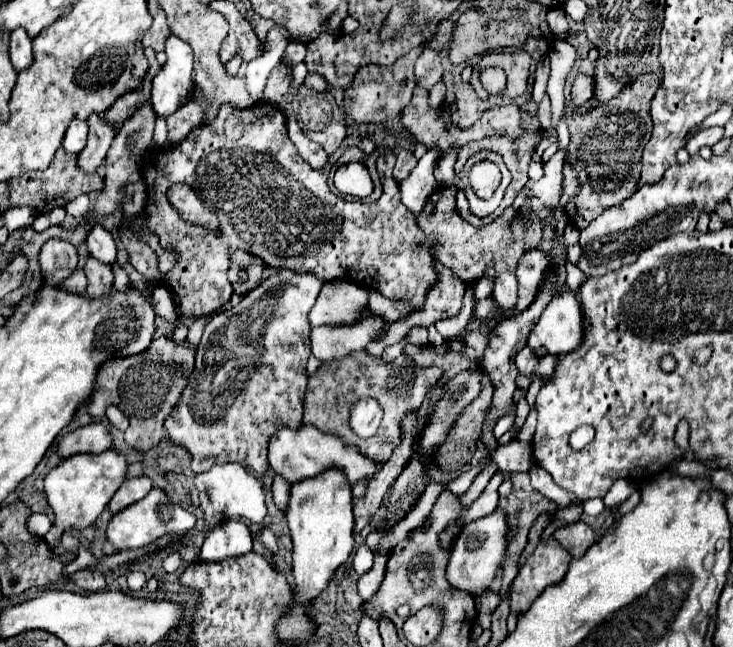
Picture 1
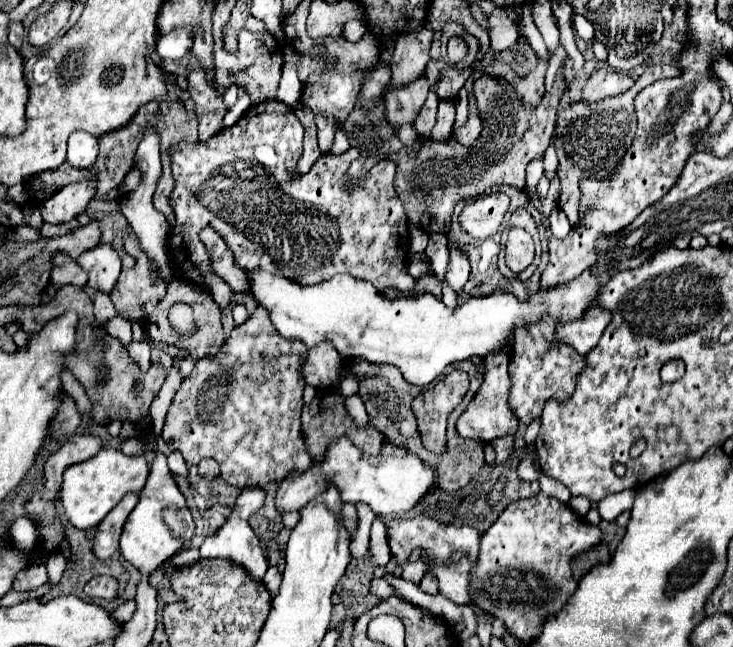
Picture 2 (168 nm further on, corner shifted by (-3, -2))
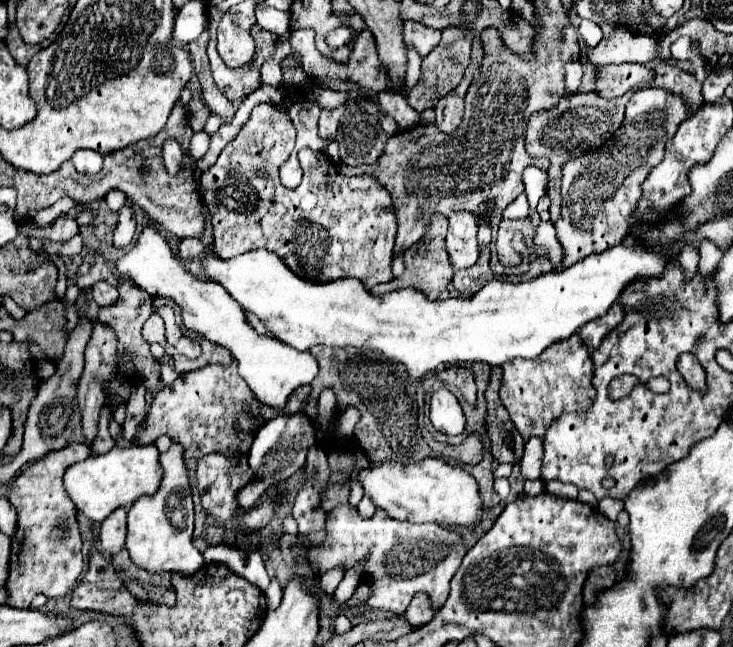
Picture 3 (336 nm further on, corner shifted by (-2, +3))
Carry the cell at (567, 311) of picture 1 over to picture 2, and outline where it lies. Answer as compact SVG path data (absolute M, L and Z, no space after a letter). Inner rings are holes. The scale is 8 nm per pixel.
M593 306L589 308L589 312L585 312L581 320L573 324L557 324L557 336L561 336L565 344L573 346L581 356L585 356L589 350L597 346L609 322L611 322L611 312L601 306Z

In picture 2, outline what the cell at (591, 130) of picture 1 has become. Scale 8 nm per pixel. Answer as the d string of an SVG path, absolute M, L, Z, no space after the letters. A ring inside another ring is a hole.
M655 64L649 66L639 80L635 82L629 92L623 92L621 96L613 96L599 102L573 102L569 106L563 106L557 114L555 124L555 152L559 158L557 174L561 180L561 196L559 196L559 208L567 214L571 224L577 224L579 220L579 178L581 176L597 176L605 178L613 170L617 162L625 156L625 148L629 148L629 142L633 142L635 130L637 130L637 116L633 112L633 100L635 96L649 84L657 82L659 78L675 78L681 76L681 68L677 66L665 66Z

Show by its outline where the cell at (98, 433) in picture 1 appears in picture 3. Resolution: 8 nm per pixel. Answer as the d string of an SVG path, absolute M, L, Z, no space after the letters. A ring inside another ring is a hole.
M70 443L60 451L52 451L44 455L40 461L34 461L12 485L8 501L18 511L18 529L12 537L12 557L10 557L10 577L6 583L8 589L8 605L12 607L30 607L30 601L36 593L44 593L46 597L62 597L68 591L76 587L76 581L84 569L82 561L82 539L78 531L76 521L76 505L68 499L68 495L62 489L62 475L64 471L90 457L90 445L88 443Z

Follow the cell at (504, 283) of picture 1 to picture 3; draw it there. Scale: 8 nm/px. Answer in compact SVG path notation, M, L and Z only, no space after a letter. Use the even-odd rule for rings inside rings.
M572 335L572 339L564 339L564 343L552 343L552 347L548 347L548 351L544 351L544 355L538 355L536 359L528 361L516 358L501 367L504 375L500 399L524 441L530 435L538 435L542 439L552 419L560 417L562 413L584 411L592 405L592 359L578 335Z

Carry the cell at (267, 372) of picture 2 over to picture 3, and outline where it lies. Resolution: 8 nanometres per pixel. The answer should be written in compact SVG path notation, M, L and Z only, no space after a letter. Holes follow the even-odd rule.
M232 361L228 367L208 363L208 367L180 375L172 385L166 385L156 395L146 415L146 431L136 435L136 441L138 445L148 445L156 441L158 435L168 435L184 447L186 467L196 469L200 453L208 455L216 451L226 457L248 453L256 431L262 425L264 417L260 415L260 401L252 395L252 389L244 383L244 379L240 379L236 361Z

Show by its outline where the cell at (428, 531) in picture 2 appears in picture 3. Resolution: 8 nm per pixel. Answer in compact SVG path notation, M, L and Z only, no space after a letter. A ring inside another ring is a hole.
M340 505L328 513L326 531L328 539L324 547L308 553L308 559L318 573L324 573L336 565L352 567L358 559L368 557L364 579L370 577L374 583L374 593L364 605L356 607L356 611L372 607L402 615L418 591L430 595L434 609L442 607L450 595L450 579L468 551L458 531L444 529L438 523L398 521L380 509L372 519L362 519L354 507Z

